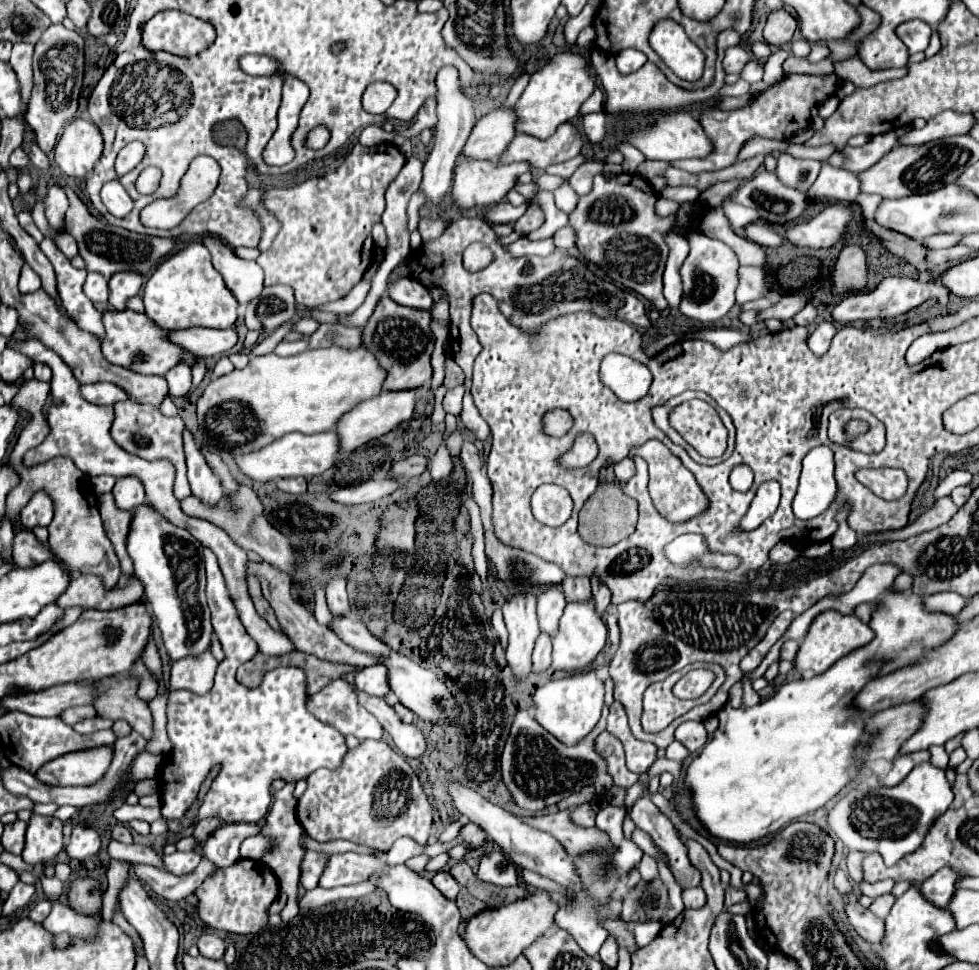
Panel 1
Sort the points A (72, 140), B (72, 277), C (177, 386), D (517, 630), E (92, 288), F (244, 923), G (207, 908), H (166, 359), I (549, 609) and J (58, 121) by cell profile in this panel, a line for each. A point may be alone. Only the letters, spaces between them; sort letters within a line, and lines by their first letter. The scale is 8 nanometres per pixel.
A
B
C
D
E
F G
H
I
J

